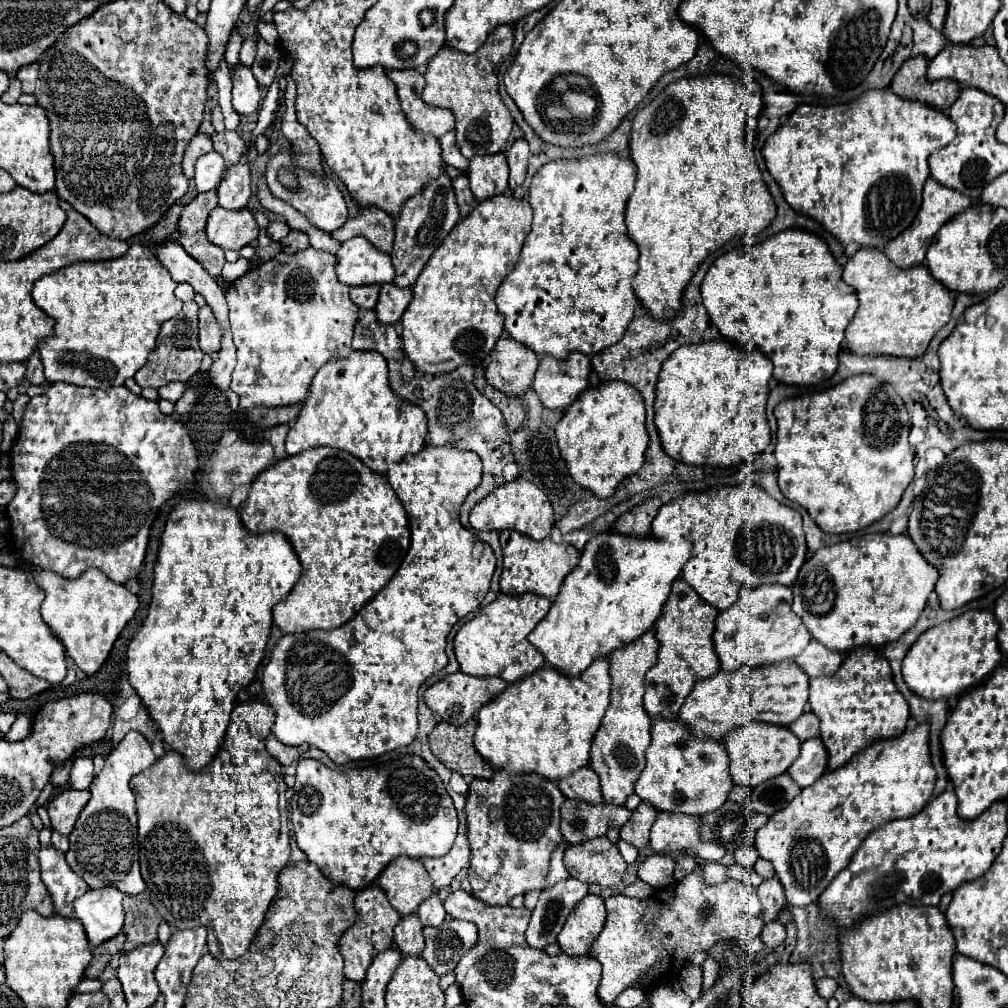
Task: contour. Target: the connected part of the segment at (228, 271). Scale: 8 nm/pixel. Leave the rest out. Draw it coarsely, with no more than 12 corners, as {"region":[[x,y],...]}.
{"region":[[244,258],[226,262],[222,276],[232,280],[244,276],[250,264]]}

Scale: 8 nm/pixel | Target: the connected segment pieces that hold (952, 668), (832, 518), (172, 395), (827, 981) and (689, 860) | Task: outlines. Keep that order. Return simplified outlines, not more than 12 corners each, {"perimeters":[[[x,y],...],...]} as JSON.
{"perimeters":[[[968,610],[902,660],[926,700],[980,686],[1000,664],[998,622]],[[854,376],[784,400],[780,492],[858,532],[914,478],[908,412]],[[170,382],[158,390],[160,398],[178,402],[184,382]],[[832,978],[816,980],[816,990],[830,1000],[838,984]],[[684,856],[676,862],[674,878],[682,880],[694,870],[696,860]]]}

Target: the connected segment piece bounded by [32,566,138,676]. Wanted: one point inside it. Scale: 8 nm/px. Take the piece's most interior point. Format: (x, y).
(88, 613)

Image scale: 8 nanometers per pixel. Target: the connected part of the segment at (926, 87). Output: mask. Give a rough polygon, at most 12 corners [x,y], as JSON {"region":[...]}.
{"region":[[924,56],[906,60],[890,90],[946,110],[958,98],[958,82],[928,82]]}

